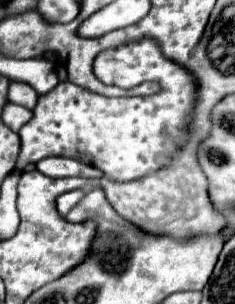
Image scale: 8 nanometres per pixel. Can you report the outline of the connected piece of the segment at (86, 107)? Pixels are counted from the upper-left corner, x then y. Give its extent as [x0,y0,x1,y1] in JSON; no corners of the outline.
[16,38,198,180]

